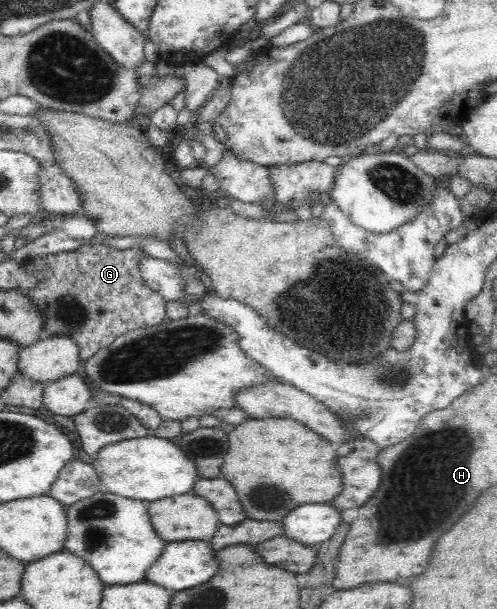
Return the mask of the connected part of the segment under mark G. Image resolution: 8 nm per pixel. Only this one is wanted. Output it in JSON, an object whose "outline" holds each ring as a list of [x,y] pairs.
{"outline":[[[90,244],[22,262],[23,270],[37,275],[39,281],[24,294],[43,317],[43,335],[69,337],[79,347],[79,358],[87,360],[127,331],[164,322],[164,298],[146,285],[139,272],[140,258],[145,255],[138,246],[119,250]]]}

